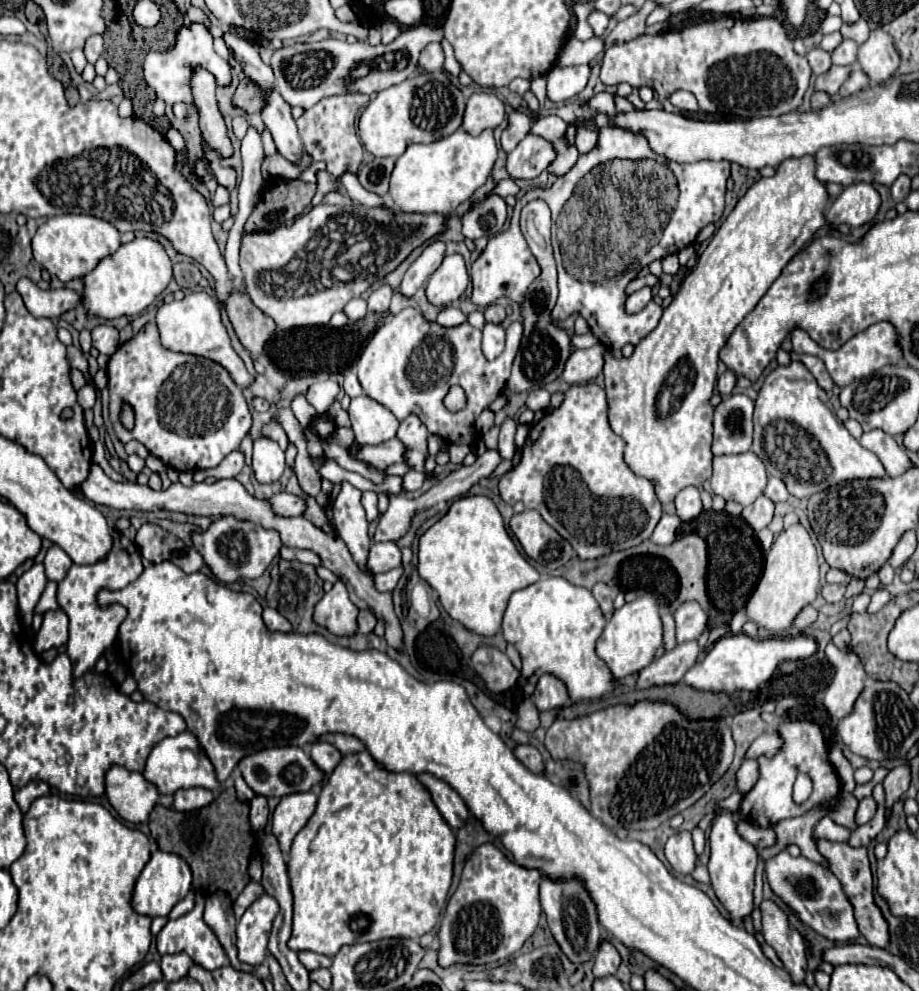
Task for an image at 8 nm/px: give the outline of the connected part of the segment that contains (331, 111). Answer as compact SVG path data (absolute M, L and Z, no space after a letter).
M343 94L343 96L323 98L321 102L305 110L303 116L297 120L297 128L305 152L311 154L315 162L325 162L327 172L333 178L341 178L345 172L355 174L361 166L363 146L355 132L355 116L367 106L369 101L369 96L365 94Z

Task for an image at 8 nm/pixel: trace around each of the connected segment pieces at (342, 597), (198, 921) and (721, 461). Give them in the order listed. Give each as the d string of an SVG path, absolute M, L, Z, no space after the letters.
M337 580L327 592L315 610L315 622L325 626L333 634L355 634L357 630L357 606L349 600L347 588L341 580Z
M200 888L195 891L195 908L189 912L189 914L183 914L179 916L177 920L169 920L165 924L165 928L159 932L156 936L156 947L161 955L175 954L175 952L185 952L189 954L189 958L193 958L195 964L203 966L205 970L217 970L225 964L227 956L225 956L225 950L223 946L219 944L215 932L203 922L203 913L205 905L205 896Z
M749 450L735 456L715 456L711 488L725 500L749 506L763 494L767 472L763 462Z

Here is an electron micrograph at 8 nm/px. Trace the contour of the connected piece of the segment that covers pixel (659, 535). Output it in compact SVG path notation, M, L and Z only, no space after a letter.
M663 514L649 540L653 544L671 544L675 540L675 532L677 532L679 524L681 524L681 520L675 514L673 516L671 514Z

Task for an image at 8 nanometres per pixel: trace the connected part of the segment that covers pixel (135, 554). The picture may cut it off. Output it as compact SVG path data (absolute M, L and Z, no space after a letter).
M113 534L113 538L115 538L113 550L109 552L109 556L105 560L101 560L97 564L89 564L89 566L73 564L69 568L67 576L63 578L63 582L59 582L57 602L59 602L59 608L69 618L67 654L71 658L75 678L81 678L85 672L93 670L95 662L105 652L105 646L111 646L115 642L117 630L127 616L127 610L121 604L109 604L109 606L101 608L97 602L97 594L101 590L121 590L127 584L131 584L133 580L137 580L143 572L141 554L139 554L137 544L127 540L121 534Z

